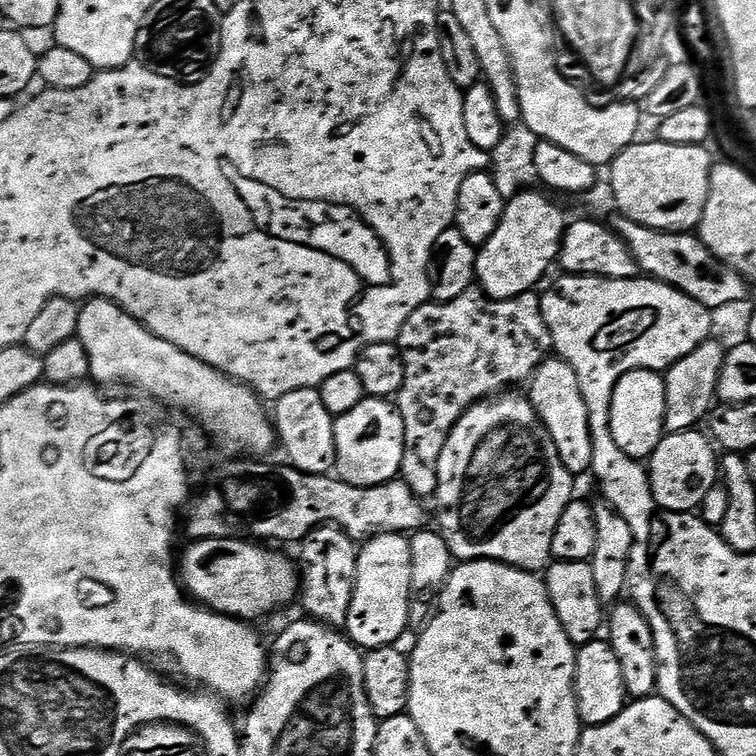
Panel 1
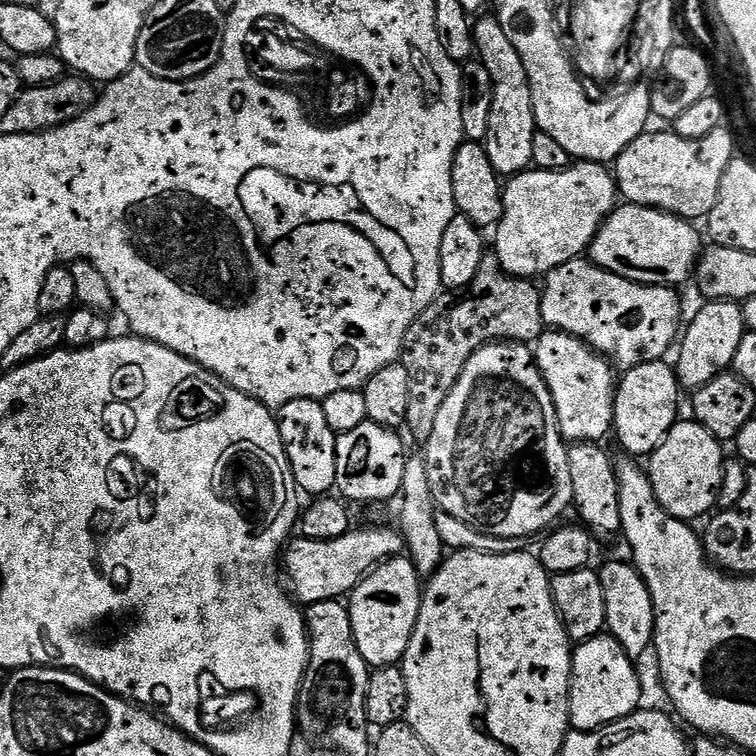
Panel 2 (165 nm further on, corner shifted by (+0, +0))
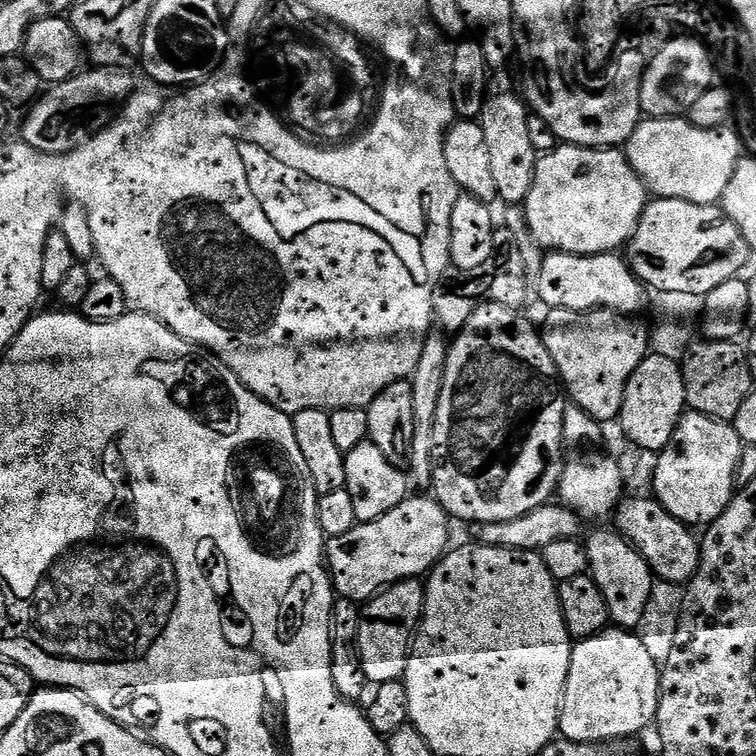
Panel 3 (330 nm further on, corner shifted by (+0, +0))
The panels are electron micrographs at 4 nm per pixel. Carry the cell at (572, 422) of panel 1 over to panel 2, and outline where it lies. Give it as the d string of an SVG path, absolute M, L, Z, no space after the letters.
M559 330L545 331L534 344L536 365L554 398L558 426L565 441L572 444L595 444L613 431L617 373L605 357L577 336Z

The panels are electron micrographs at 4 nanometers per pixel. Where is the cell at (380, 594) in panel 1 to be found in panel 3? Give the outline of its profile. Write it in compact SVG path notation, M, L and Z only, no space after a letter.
M419 579L402 580L377 592L363 605L358 651L364 674L373 685L403 677L414 633L419 629L424 614L425 591L425 585Z

